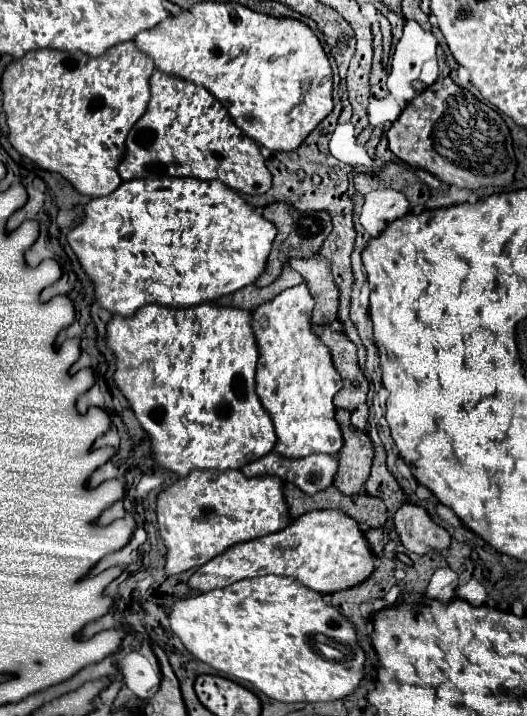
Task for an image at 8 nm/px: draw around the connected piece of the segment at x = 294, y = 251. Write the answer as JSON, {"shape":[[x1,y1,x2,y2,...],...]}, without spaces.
{"shape":[[272,203,268,207,264,207,264,217,276,225,278,235,272,243,272,251,268,255,266,261,266,269,264,273,256,279,258,287,266,287,270,285,282,271,282,265,292,259,292,257,314,257,318,255,318,249,322,247,324,239,330,235,332,231,332,223,330,223,330,215,326,211,316,211,316,213,300,213,296,211,292,205,288,203]]}

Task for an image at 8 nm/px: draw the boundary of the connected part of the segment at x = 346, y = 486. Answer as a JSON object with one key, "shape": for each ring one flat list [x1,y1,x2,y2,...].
{"shape":[[344,409,336,411,336,423,340,425,344,445,338,451,338,475,334,477,334,487,344,495,356,495,364,491,364,481,372,465,372,443,366,433,358,431,350,423,350,413]]}

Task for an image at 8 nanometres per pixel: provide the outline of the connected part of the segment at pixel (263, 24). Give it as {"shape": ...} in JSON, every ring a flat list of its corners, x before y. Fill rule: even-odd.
{"shape":[[202,1,202,3,196,3,194,7,190,7,188,11,180,11,178,15,170,15,168,19,164,19,162,23,158,23,158,27,152,27,150,31,142,31,134,37,134,43,136,47,146,53,148,57,154,59,154,65,158,71,166,73,166,75,174,75,174,77,180,77,184,81,192,81,196,85,202,85,206,87,224,107,226,111,230,113,232,121,236,123,236,127,240,127,250,139,254,139,258,145,270,149,270,151,292,151,296,149,302,139,306,139,306,135,332,111,334,103,332,103,332,69,330,69,330,63,328,63,328,57,316,37,316,33,302,21,298,19,290,19,290,17,272,17,272,15,264,15,264,13,258,13,258,11,252,11,250,7,246,5,240,5,240,3,214,3,214,1]]}

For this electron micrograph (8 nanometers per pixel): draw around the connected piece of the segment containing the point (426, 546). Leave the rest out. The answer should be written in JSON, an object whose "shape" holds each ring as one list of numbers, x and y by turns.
{"shape":[[404,501,396,507,394,527,402,545,418,555,424,555,432,549,444,553,450,545,448,531,440,527,424,507,412,501]]}

